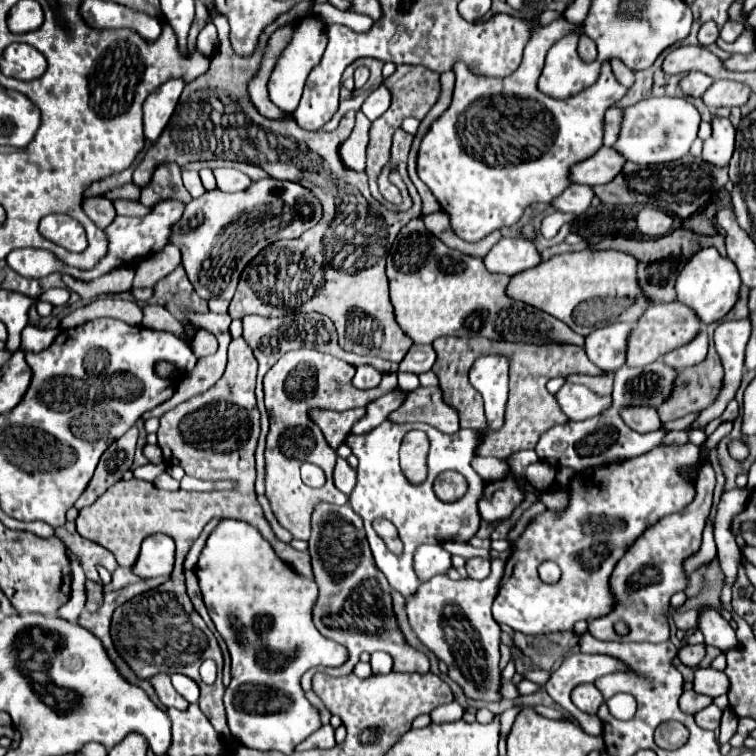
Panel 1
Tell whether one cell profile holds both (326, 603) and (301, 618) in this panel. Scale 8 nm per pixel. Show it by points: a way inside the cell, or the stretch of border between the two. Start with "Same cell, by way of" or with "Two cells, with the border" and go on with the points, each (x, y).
Two cells, with the border (348, 654), (343, 645), (323, 637), (313, 623), (312, 608), (318, 597), (318, 587), (313, 577)

